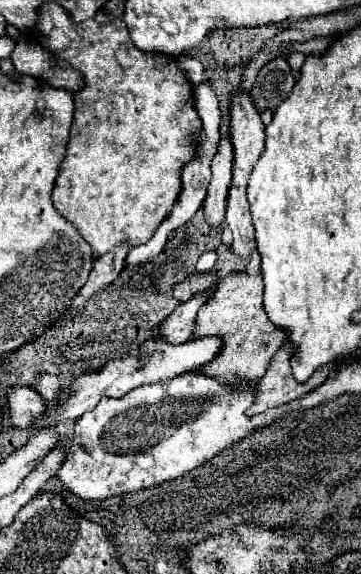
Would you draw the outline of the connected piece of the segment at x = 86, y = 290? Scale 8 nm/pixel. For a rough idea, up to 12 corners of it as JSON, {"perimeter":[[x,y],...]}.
{"perimeter":[[129,243],[99,255],[71,311],[113,283],[123,269]]}

